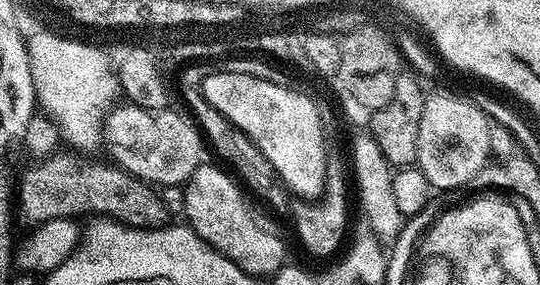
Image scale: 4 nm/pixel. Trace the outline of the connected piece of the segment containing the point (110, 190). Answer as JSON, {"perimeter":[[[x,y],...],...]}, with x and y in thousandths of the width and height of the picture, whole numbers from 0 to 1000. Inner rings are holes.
{"perimeter":[[[102,533],[69,575],[30,653],[30,737],[56,786],[87,779],[93,765],[137,765],[144,751],[191,758],[246,793],[250,807],[296,807],[313,796],[319,754],[304,730],[298,677],[280,642],[265,639],[250,611],[217,579],[193,582],[174,568],[150,568],[139,537]]]}

